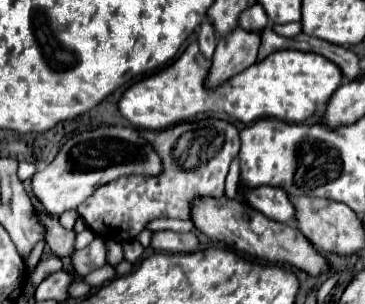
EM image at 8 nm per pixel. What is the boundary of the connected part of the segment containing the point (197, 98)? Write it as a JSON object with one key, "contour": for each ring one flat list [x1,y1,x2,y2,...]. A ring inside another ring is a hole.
{"contour":[[190,43,170,67,134,83,122,95,118,109,134,127,154,131,198,117,232,117,244,125,262,117,302,123,312,117,322,103,328,103,342,79,340,69,326,57,296,49,276,51,214,89,206,85,208,75,210,59,200,55,198,43]]}

